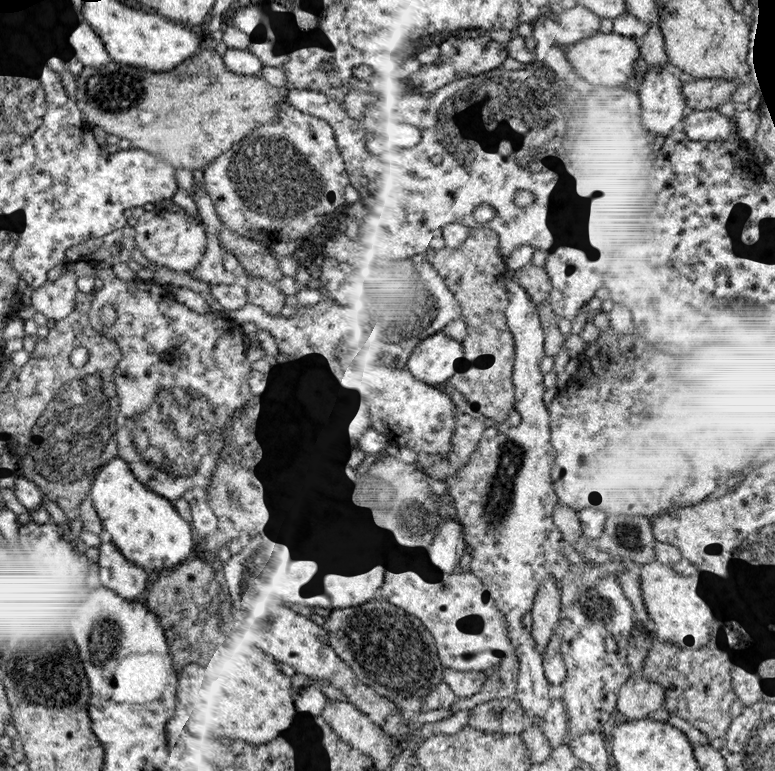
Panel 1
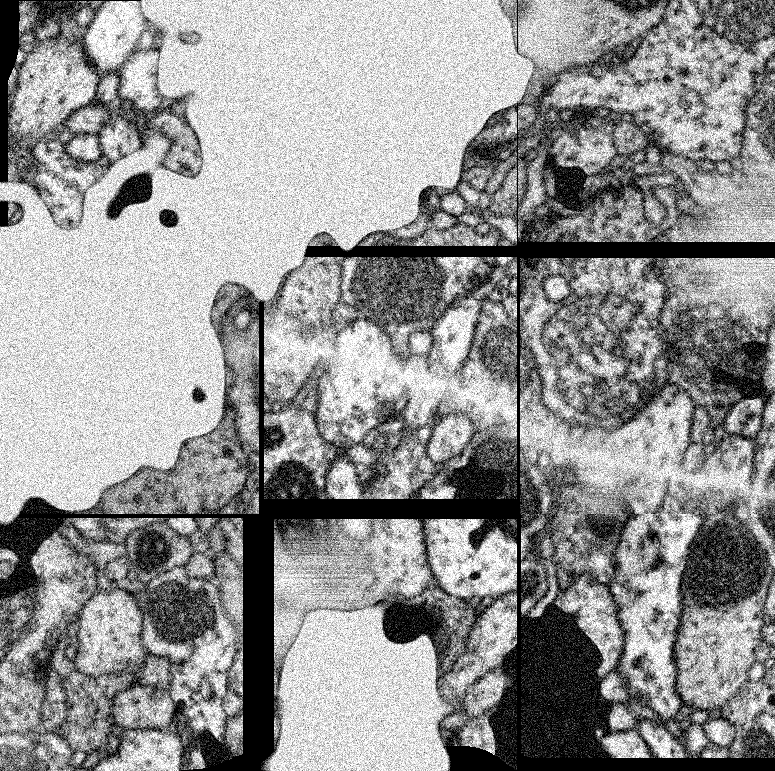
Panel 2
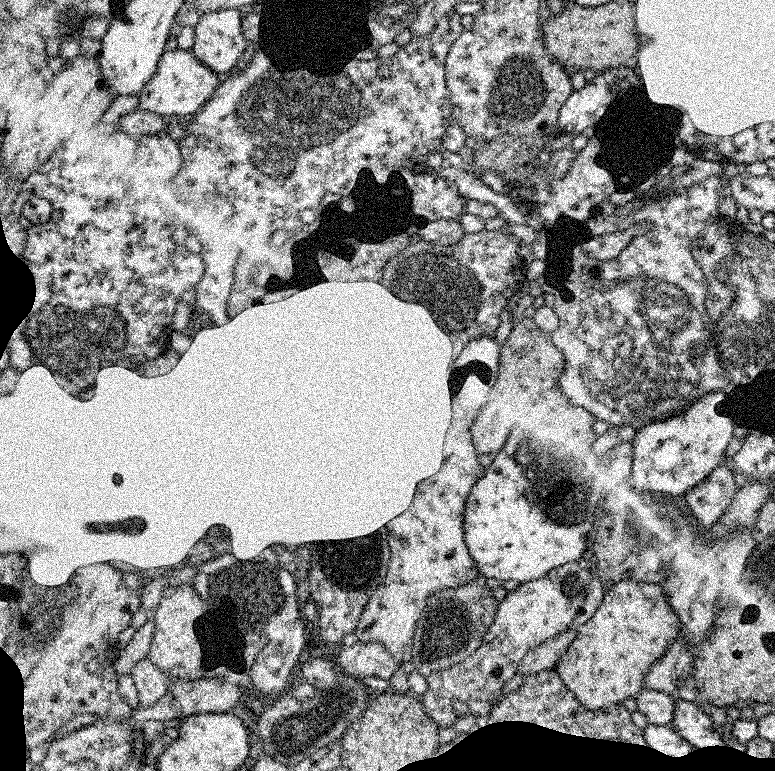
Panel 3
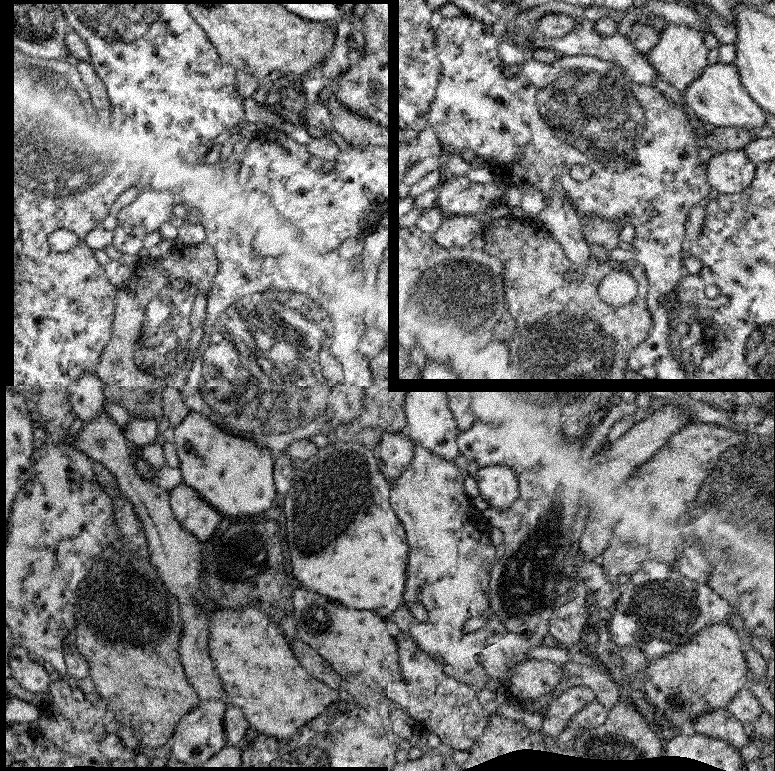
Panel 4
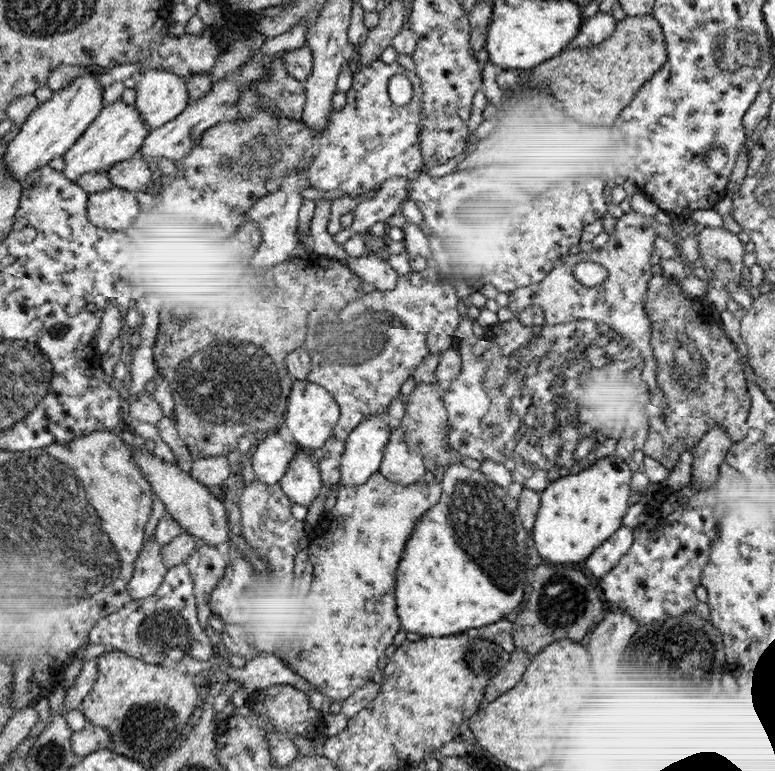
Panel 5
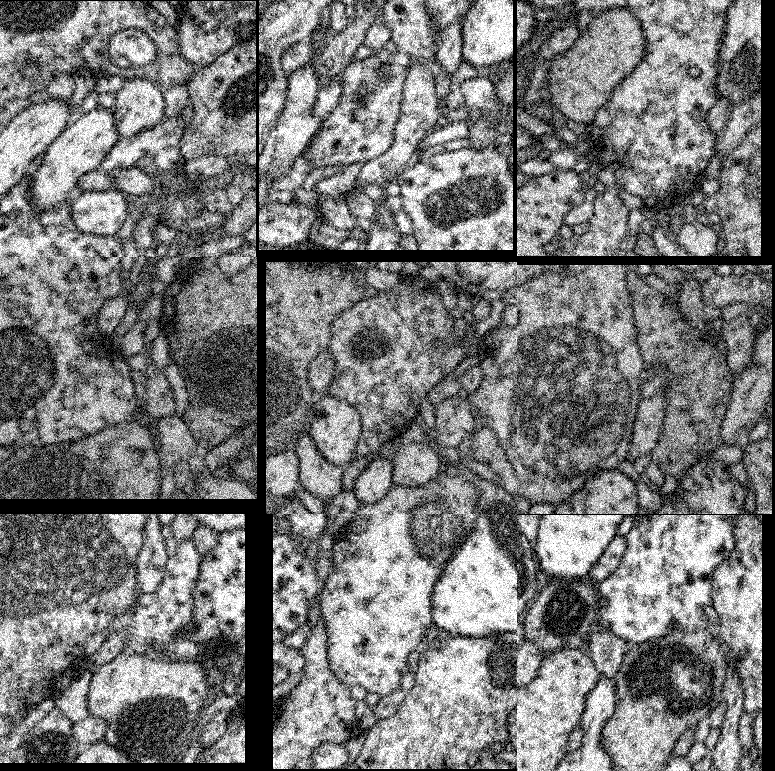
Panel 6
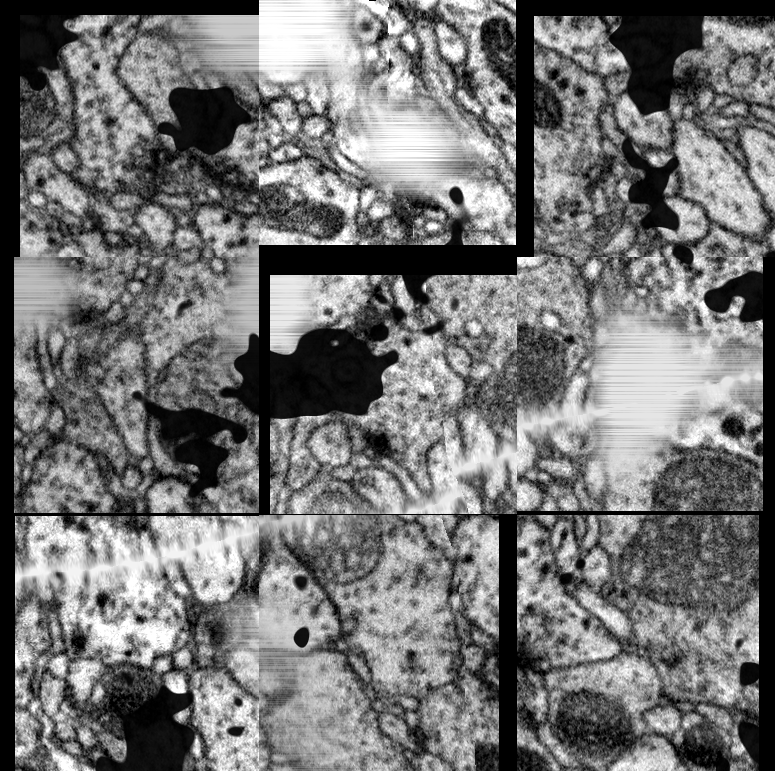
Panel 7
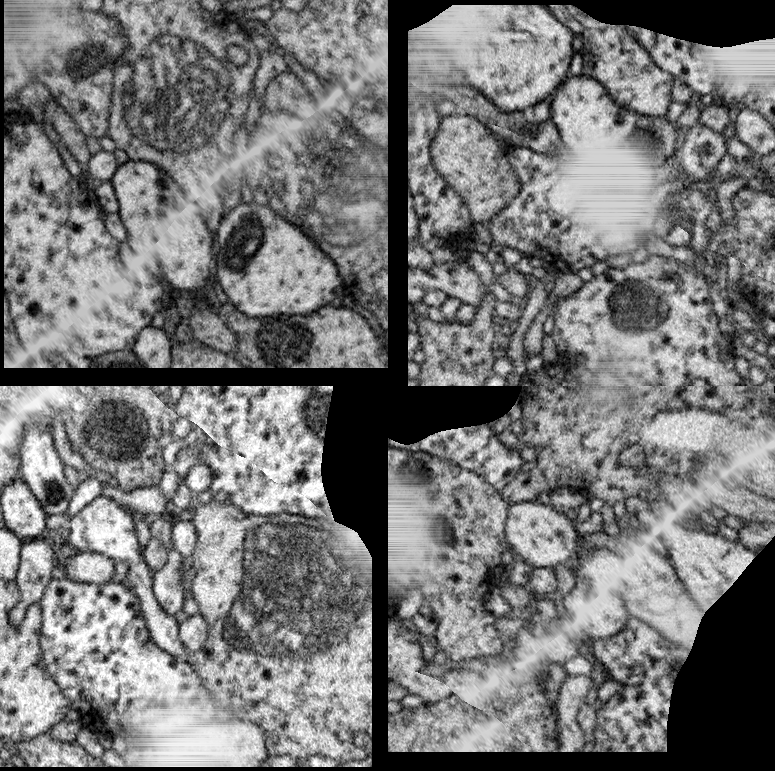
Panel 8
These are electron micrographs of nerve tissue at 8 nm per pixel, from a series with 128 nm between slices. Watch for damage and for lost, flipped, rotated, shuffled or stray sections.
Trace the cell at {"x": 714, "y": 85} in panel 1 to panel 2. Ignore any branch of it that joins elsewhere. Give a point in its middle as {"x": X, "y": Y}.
{"x": 92, "y": 120}

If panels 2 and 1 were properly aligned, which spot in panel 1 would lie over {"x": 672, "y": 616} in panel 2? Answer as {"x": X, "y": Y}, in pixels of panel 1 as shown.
{"x": 109, "y": 721}

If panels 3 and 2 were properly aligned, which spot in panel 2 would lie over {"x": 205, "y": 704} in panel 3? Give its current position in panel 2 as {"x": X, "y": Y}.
{"x": 139, "y": 717}

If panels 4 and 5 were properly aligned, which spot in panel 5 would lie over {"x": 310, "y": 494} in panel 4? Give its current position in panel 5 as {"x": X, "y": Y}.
{"x": 497, "y": 525}

